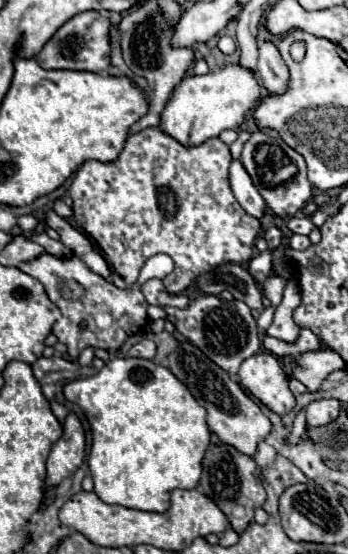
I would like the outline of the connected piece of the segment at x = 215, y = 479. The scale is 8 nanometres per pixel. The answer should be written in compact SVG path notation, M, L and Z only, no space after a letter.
M217 443L205 451L201 467L203 467L203 475L199 479L199 489L213 503L217 503L217 507L227 515L231 527L237 533L243 533L243 529L253 521L255 507L261 507L265 501L265 489L257 473L257 463L249 455L237 451L233 445Z

